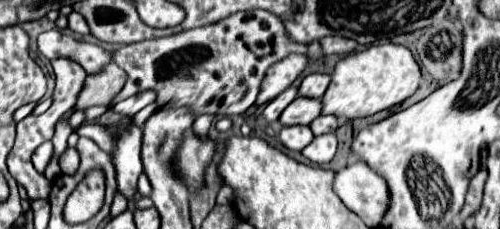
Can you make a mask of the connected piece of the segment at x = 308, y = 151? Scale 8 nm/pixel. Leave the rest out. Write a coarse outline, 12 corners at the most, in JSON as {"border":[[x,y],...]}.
{"border":[[336,134],[316,136],[302,154],[326,164],[336,154]]}

